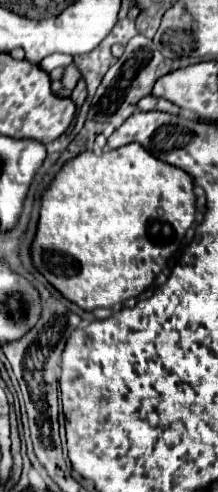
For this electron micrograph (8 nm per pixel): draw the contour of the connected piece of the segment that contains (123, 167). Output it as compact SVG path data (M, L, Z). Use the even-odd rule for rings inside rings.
M138 143L102 155L86 151L70 159L44 193L34 241L34 263L40 273L78 307L86 311L114 307L152 285L154 277L178 251L180 241L194 223L194 215L194 183L186 171L158 161Z

